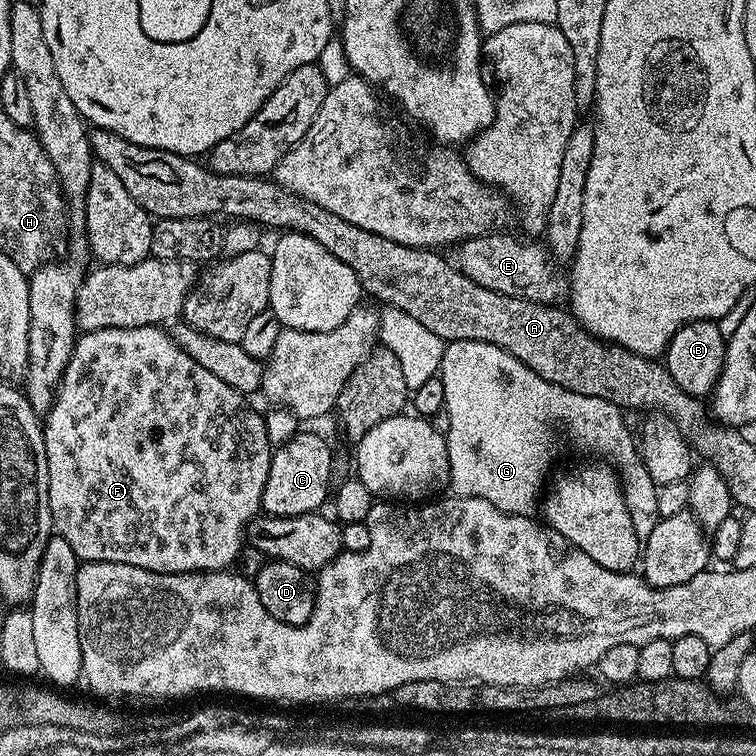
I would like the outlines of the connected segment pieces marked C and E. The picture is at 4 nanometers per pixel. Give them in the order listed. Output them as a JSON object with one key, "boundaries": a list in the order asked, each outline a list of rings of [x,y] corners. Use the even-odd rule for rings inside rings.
{"boundaries":[[[[297,431],[286,444],[279,445],[273,451],[270,462],[270,474],[266,478],[266,490],[262,490],[261,509],[269,516],[297,516],[320,512],[323,504],[330,500],[332,482],[332,448],[316,432]]],[[[508,234],[472,236],[468,240],[461,240],[458,245],[460,272],[466,274],[466,278],[478,282],[478,286],[486,286],[486,290],[494,290],[498,294],[522,298],[535,304],[563,301],[566,296],[566,280],[560,277],[556,269],[559,267],[548,255],[547,247],[540,242],[529,242],[524,238],[515,240],[512,236],[504,235]]]]}

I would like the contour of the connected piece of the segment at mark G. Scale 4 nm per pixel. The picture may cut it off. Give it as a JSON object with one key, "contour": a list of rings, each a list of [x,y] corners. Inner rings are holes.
{"contour":[[[447,341],[438,375],[444,391],[443,412],[450,418],[450,430],[446,433],[450,458],[448,482],[455,495],[486,498],[486,502],[498,506],[498,510],[511,512],[513,516],[535,513],[538,497],[545,487],[544,475],[552,464],[555,428],[565,428],[569,438],[578,447],[597,452],[601,461],[607,462],[615,469],[624,489],[624,501],[634,522],[634,534],[641,542],[650,538],[661,517],[658,514],[658,486],[654,478],[650,478],[650,470],[646,470],[644,459],[640,456],[637,437],[633,429],[632,432],[628,429],[628,424],[624,421],[625,413],[618,405],[606,402],[606,398],[590,398],[586,394],[574,394],[574,390],[554,386],[554,382],[546,382],[546,378],[534,374],[530,366],[518,362],[514,354],[490,342]]]}

